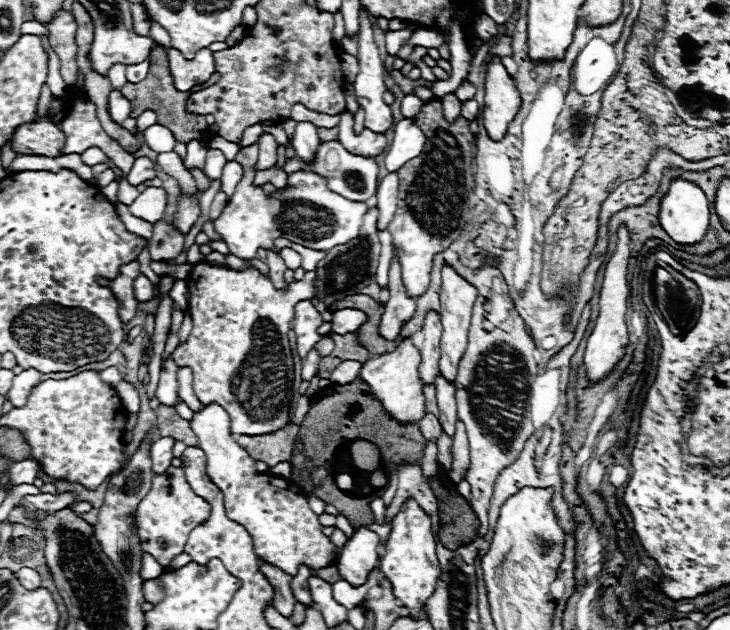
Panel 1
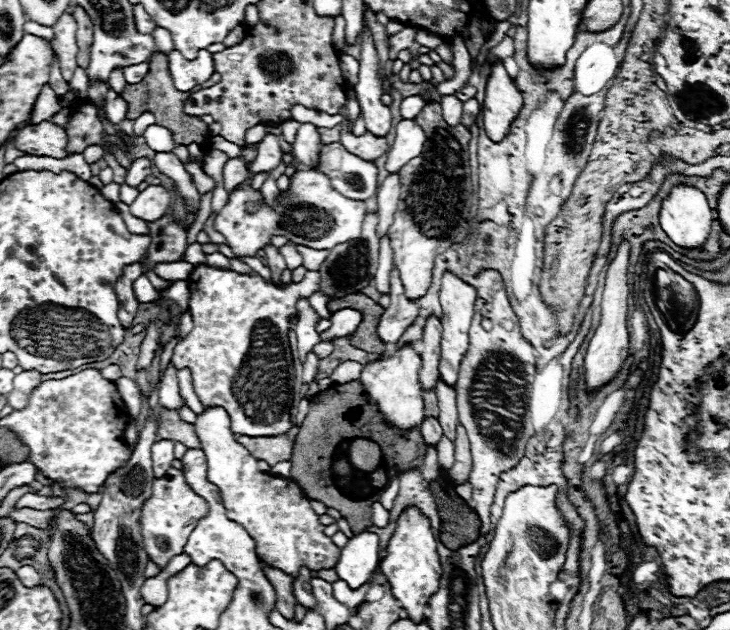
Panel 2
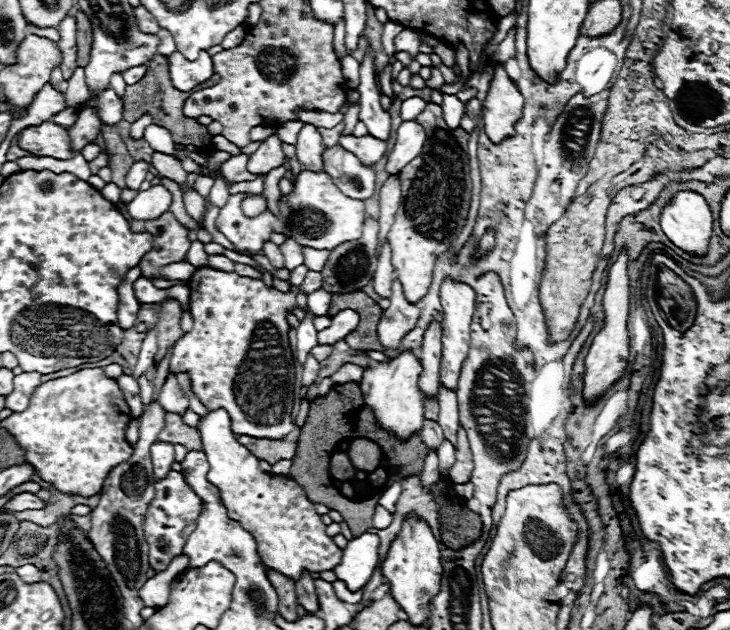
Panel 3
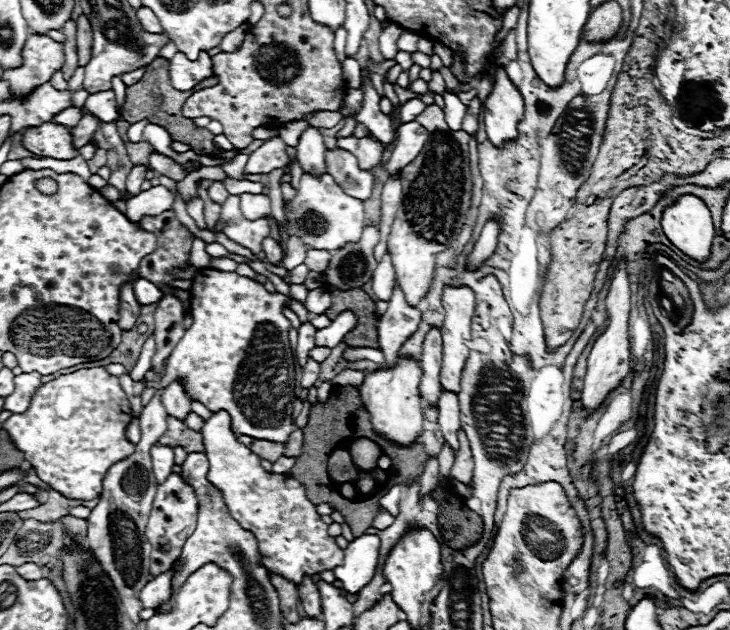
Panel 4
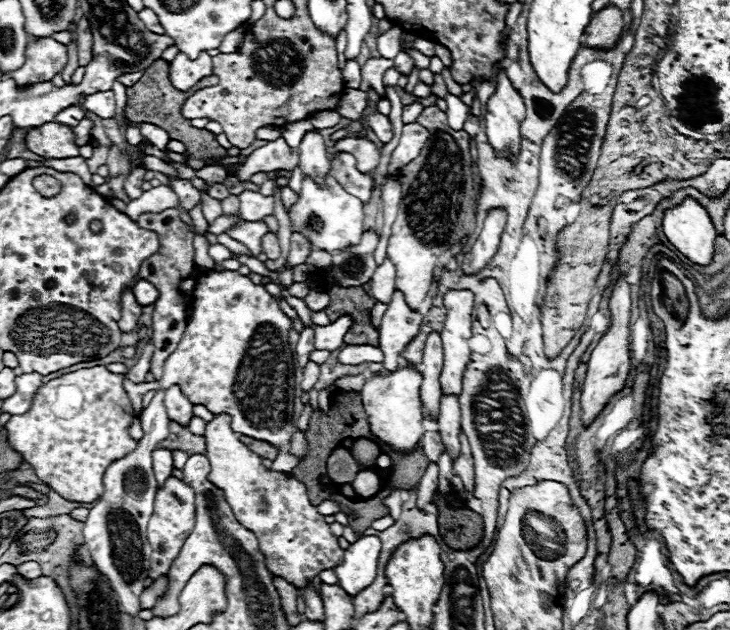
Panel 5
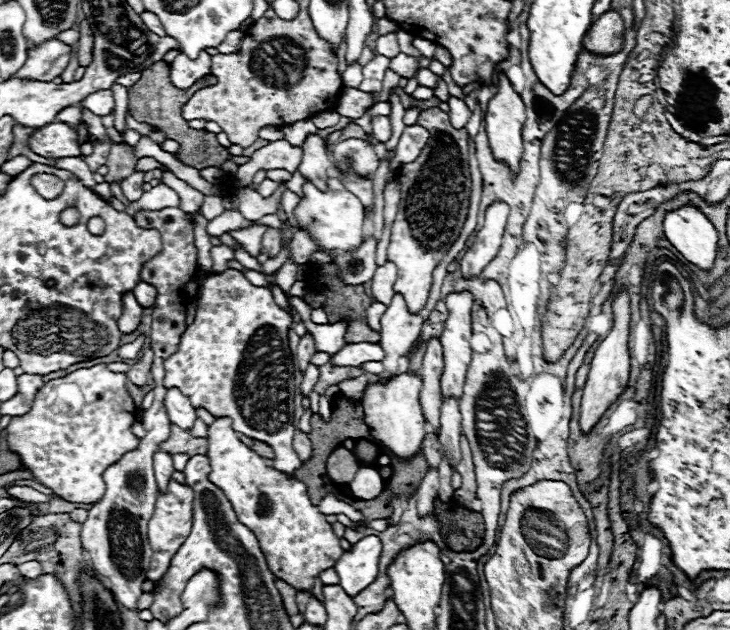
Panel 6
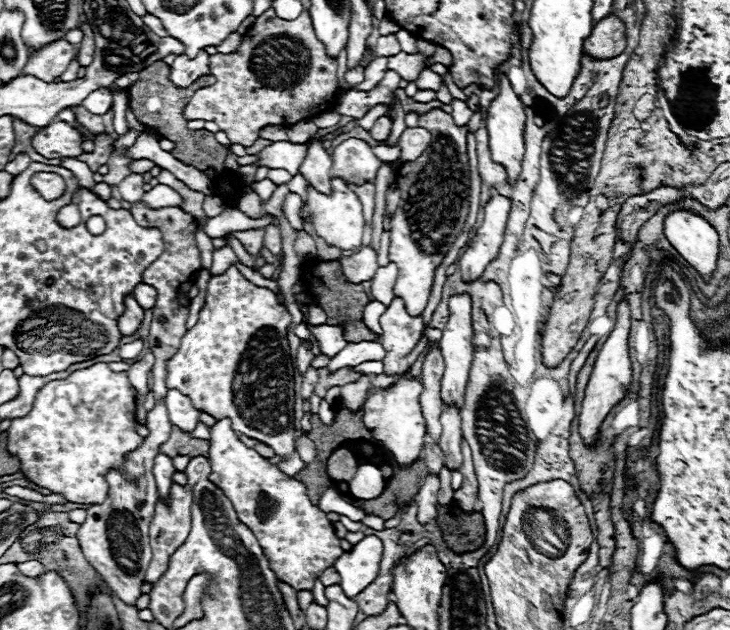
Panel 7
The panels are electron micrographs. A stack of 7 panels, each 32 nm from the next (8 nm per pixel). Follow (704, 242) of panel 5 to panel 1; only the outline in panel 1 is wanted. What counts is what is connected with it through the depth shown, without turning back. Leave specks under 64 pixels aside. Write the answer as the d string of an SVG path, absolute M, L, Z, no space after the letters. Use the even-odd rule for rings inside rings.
M674 178L660 202L660 226L680 244L696 244L710 224L710 202L706 194L684 178Z

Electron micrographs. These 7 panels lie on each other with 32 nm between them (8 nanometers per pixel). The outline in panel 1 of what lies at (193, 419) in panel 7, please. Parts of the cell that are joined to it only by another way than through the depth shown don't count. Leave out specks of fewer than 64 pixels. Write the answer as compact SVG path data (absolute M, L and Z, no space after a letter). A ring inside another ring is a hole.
M168 356L162 362L162 370L160 370L160 382L158 382L158 392L156 398L160 400L160 404L168 404L174 406L178 402L178 382L176 382L176 362L172 360L172 356Z

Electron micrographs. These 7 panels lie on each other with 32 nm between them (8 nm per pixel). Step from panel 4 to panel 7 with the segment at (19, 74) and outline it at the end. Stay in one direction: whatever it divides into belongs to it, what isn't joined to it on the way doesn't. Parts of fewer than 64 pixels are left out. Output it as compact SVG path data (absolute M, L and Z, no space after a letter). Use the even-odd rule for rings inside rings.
M56 40L40 50L32 50L22 74L36 76L40 80L54 80L68 68L70 60L76 58L76 54L78 54L76 46L68 44L66 40Z

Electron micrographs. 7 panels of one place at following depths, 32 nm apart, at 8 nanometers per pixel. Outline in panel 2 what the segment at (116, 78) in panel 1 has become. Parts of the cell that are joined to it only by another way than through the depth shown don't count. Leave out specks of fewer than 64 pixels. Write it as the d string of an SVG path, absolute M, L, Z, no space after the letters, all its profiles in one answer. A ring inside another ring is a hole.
M114 68L112 70L112 76L108 78L108 82L110 82L110 88L112 90L116 90L118 94L122 94L124 84L126 84L126 80L124 80L124 68Z

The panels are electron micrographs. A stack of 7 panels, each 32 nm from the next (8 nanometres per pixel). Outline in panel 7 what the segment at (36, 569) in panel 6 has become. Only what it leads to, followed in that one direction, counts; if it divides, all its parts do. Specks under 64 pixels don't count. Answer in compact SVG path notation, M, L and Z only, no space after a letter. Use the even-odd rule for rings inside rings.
M38 560L22 562L22 564L18 564L18 570L20 570L24 576L40 576L40 574L44 574L44 566L42 566Z

